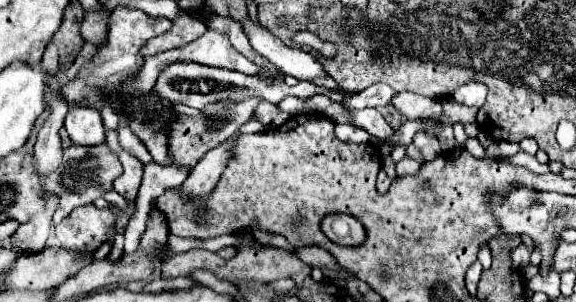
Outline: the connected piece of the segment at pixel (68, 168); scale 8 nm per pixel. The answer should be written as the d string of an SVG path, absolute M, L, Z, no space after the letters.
M108 143L100 145L70 145L64 149L64 157L60 163L60 169L56 173L48 175L48 181L44 181L44 189L48 193L56 193L60 197L60 205L54 213L54 223L58 223L62 217L66 217L74 207L90 205L96 197L102 197L106 191L112 189L112 181L122 175L122 163L118 155L108 147Z

